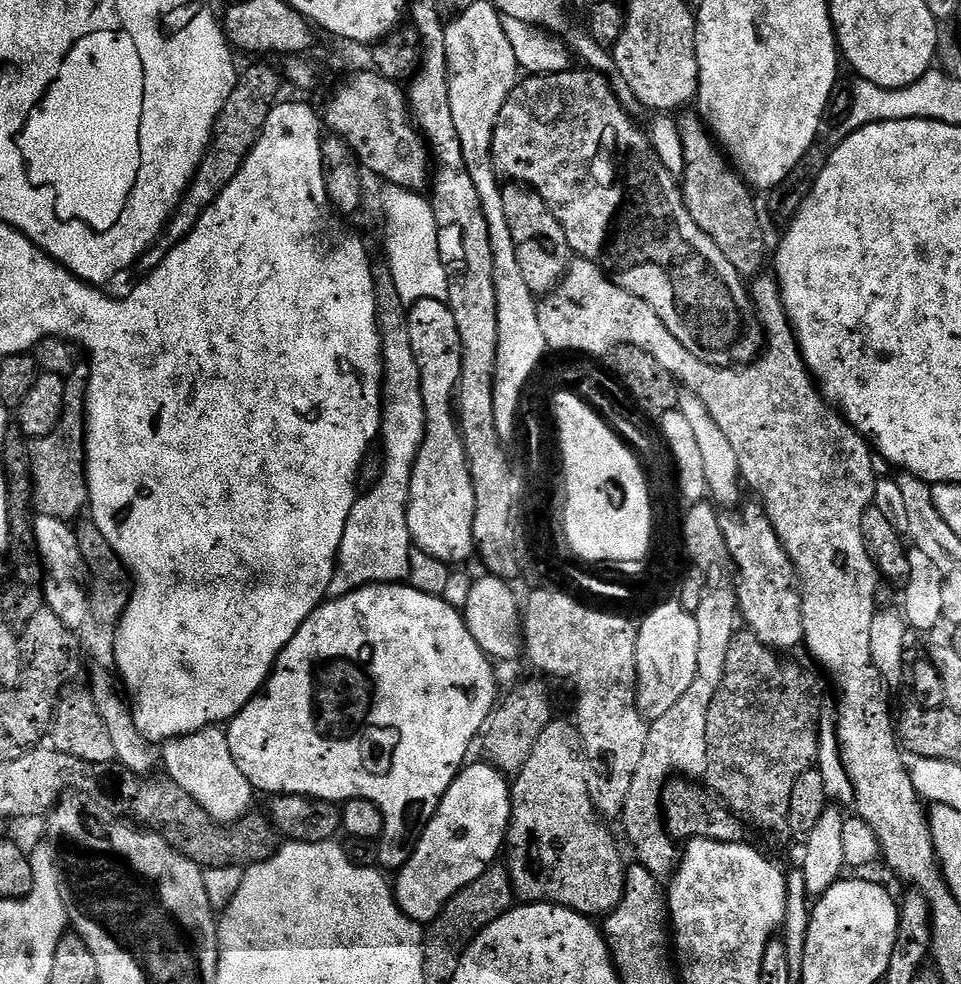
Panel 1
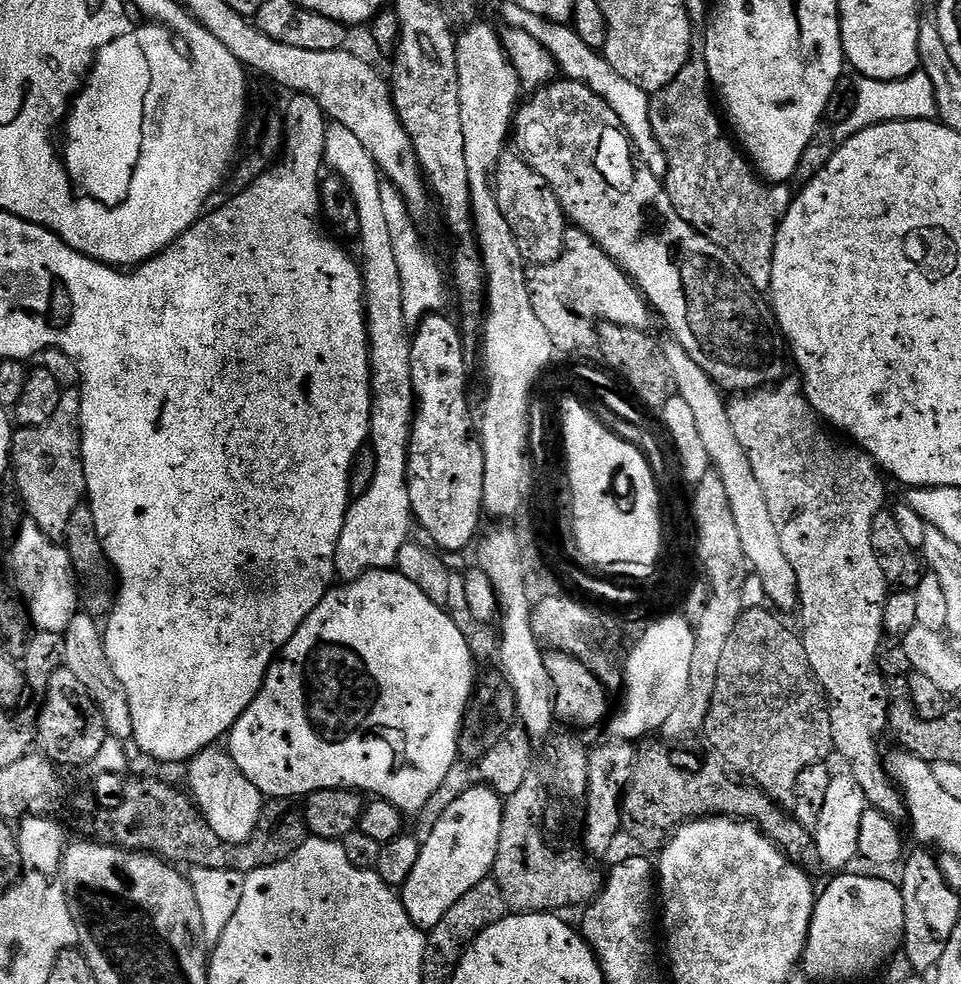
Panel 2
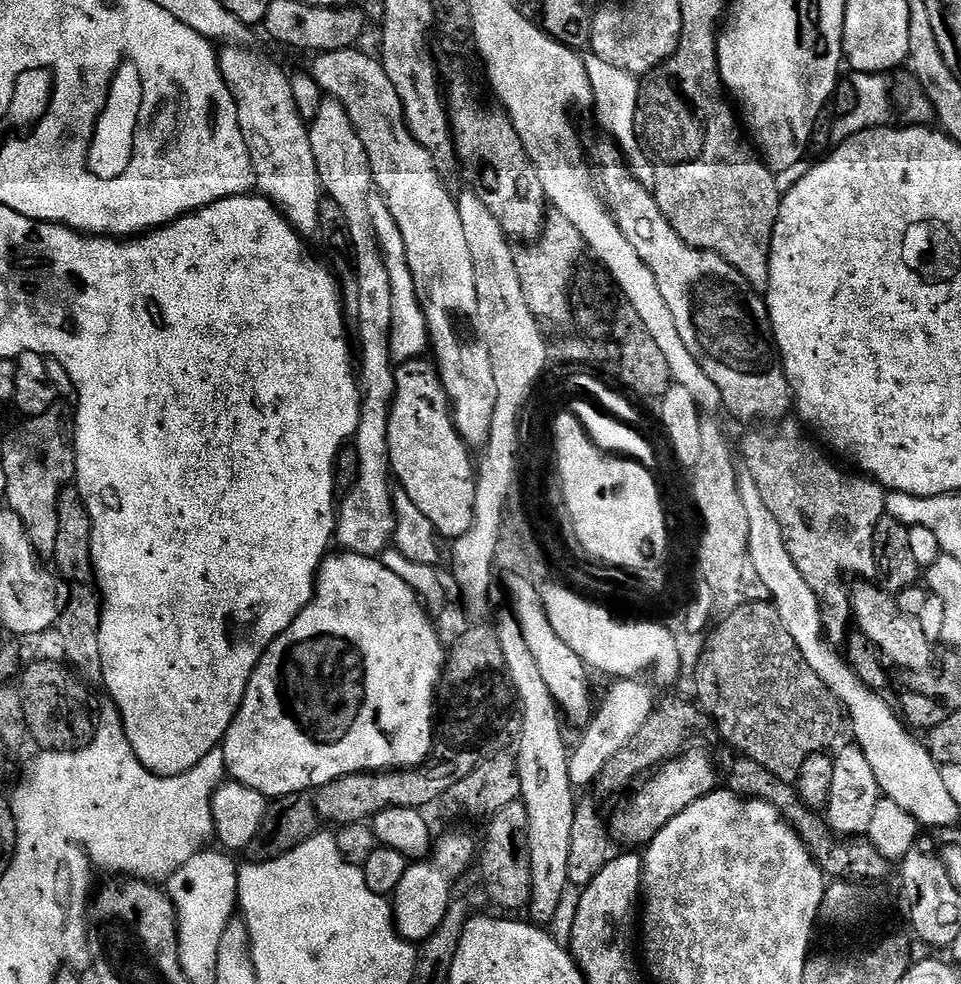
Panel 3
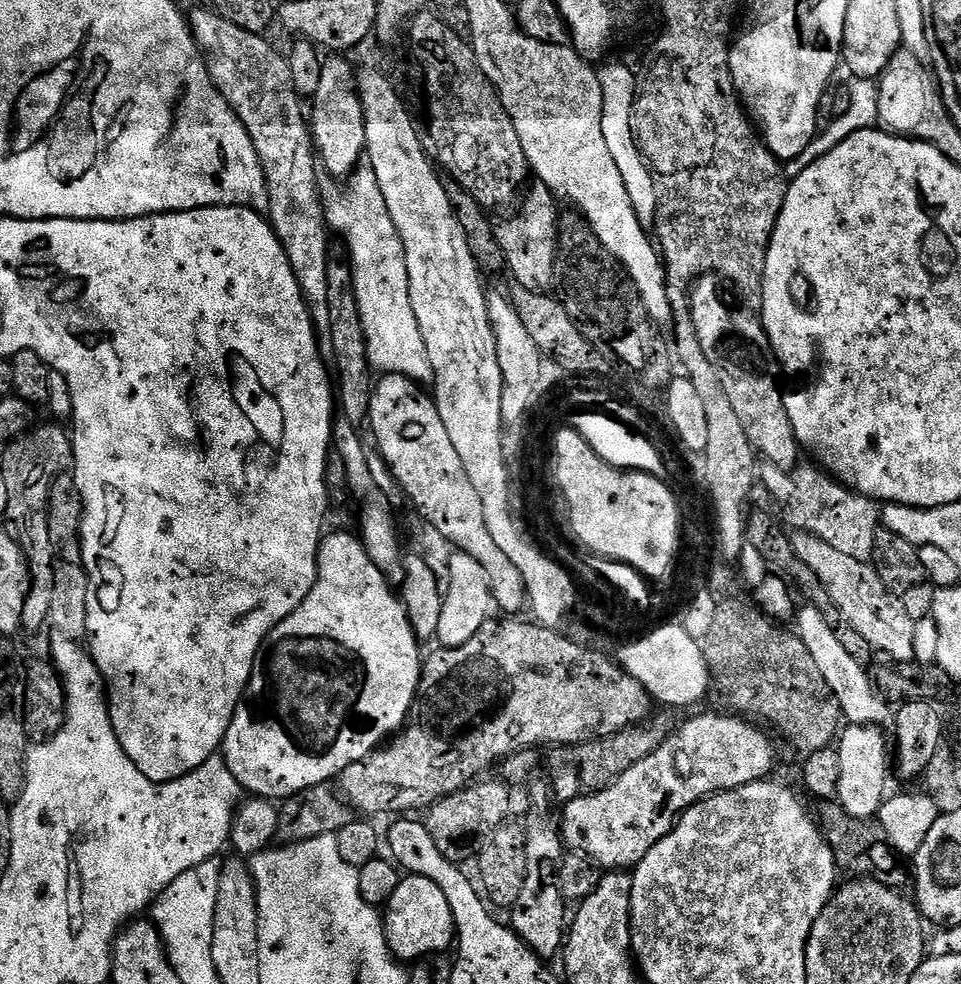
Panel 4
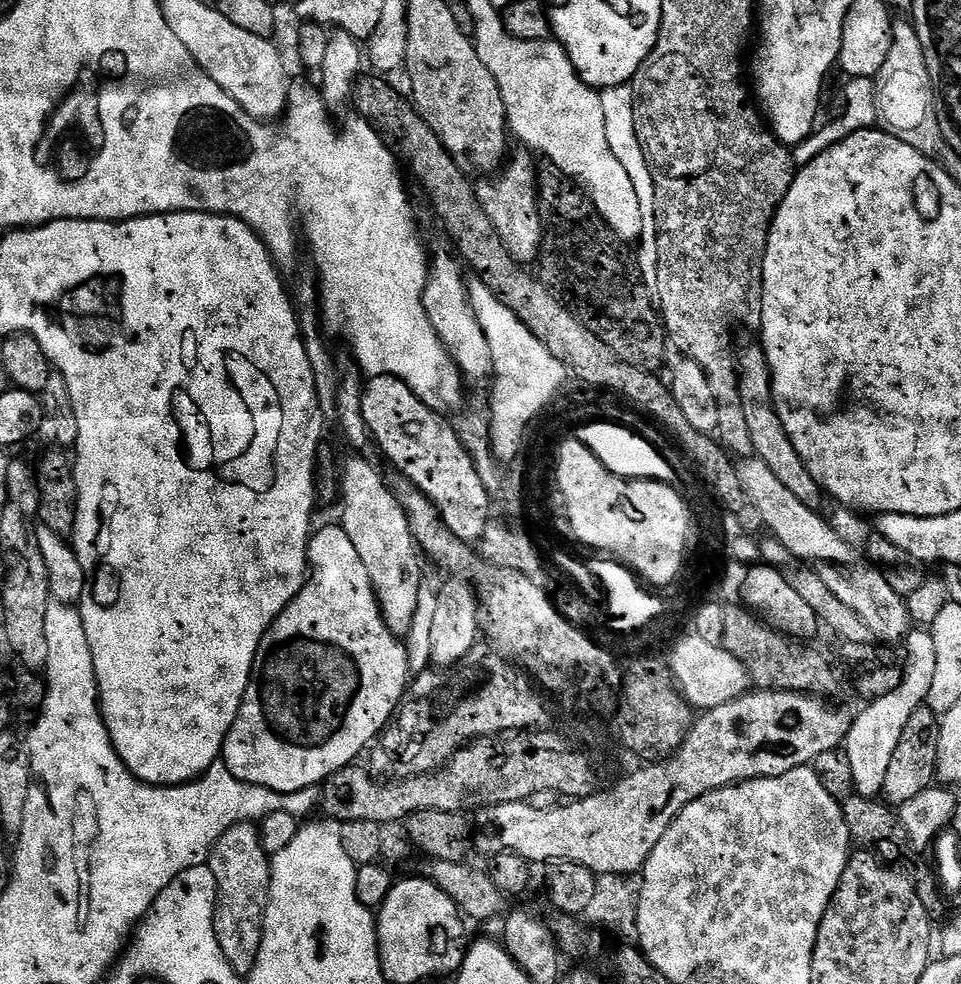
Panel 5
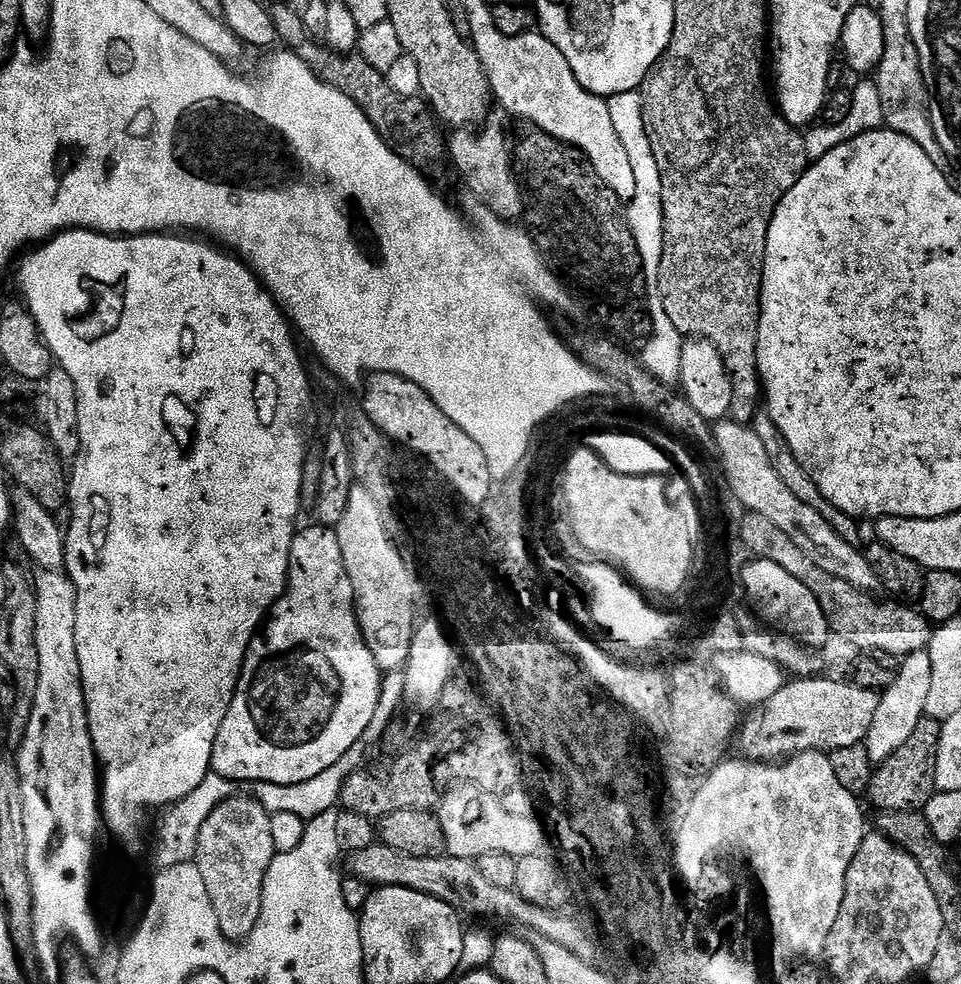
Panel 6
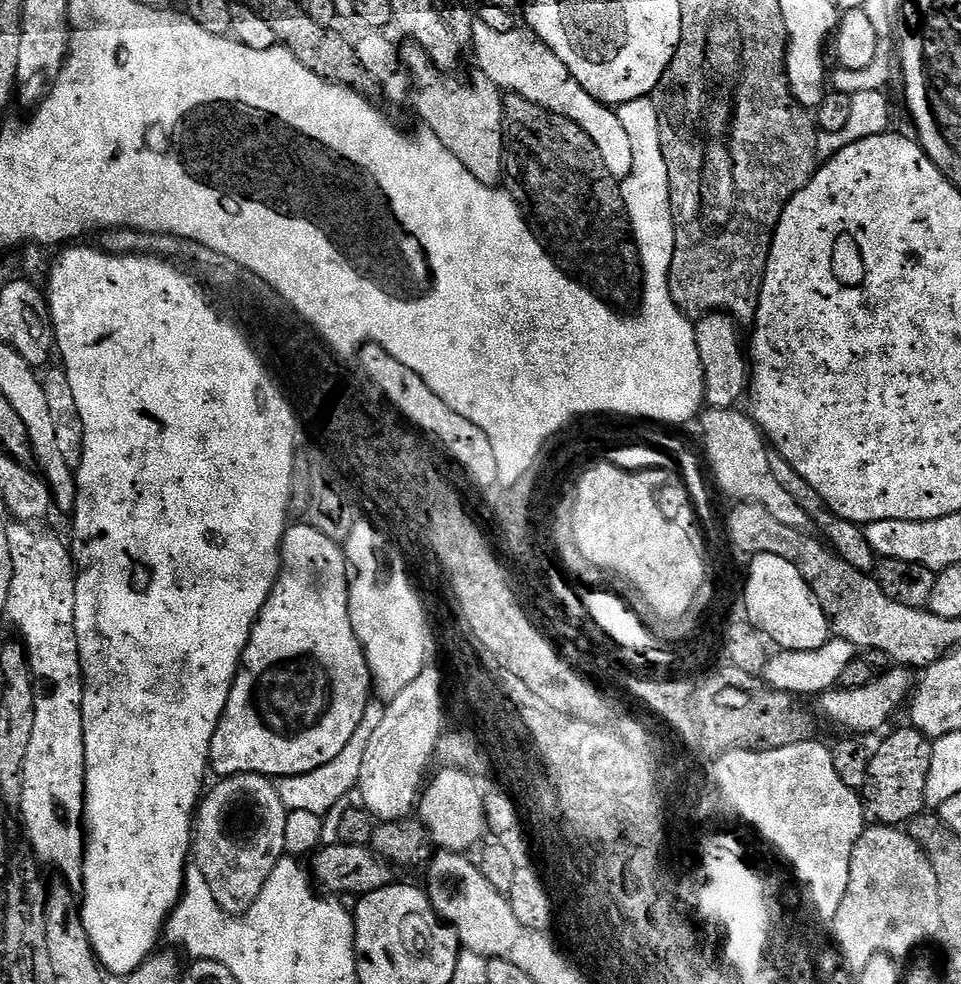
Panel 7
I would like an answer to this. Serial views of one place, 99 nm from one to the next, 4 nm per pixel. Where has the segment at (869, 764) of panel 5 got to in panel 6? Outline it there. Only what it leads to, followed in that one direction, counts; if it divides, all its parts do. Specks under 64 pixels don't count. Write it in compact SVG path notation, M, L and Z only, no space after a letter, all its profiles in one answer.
M927 650L915 652L899 661L900 669L895 669L892 683L884 689L878 710L874 710L874 720L864 739L863 746L868 751L873 765L879 766L918 727L918 722L926 716L926 697L930 695L930 654Z

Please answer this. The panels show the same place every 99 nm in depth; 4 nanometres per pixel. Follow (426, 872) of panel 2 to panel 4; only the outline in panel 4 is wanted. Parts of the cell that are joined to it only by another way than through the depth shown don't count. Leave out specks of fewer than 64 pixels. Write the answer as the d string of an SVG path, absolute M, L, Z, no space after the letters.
M405 875L398 890L394 890L382 912L386 942L392 955L401 962L415 962L425 956L447 953L453 947L456 935L456 919L452 917L446 894L425 876Z

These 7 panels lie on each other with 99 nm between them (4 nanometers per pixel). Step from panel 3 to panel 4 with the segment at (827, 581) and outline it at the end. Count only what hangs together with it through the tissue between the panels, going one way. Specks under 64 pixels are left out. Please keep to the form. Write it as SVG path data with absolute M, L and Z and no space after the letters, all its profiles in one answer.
M765 463L762 468L762 484L785 508L784 516L793 524L791 527L797 532L809 532L826 542L826 546L834 546L841 554L850 554L850 558L871 561L874 538L882 527L881 505L844 487L835 476L819 467L804 467L785 470Z

